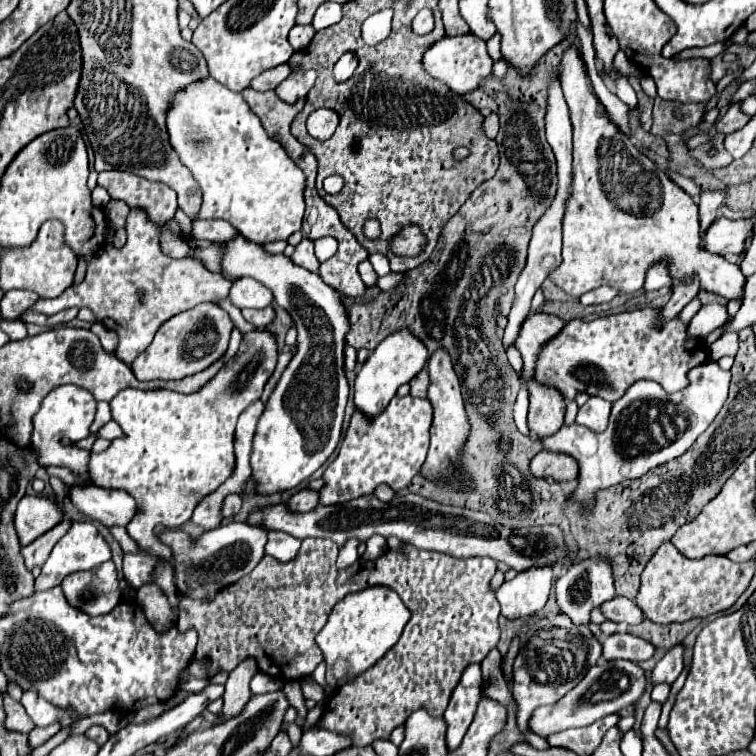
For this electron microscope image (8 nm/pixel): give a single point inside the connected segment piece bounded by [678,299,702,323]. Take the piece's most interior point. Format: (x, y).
(691, 309)

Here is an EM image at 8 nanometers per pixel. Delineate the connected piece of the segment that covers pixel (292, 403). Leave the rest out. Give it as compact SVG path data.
M240 233L222 247L222 273L234 279L254 277L260 281L274 293L276 303L294 317L294 327L298 329L296 347L300 345L300 349L294 347L294 357L260 417L250 455L258 493L292 489L324 465L340 439L344 407L348 401L344 347L350 319L346 317L346 305L342 295L326 285L318 273L302 269L284 253L272 255L264 251L262 245L246 241Z

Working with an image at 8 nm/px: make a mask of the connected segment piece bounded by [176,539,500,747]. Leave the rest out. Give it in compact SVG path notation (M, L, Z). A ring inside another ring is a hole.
M304 539L298 557L288 563L280 563L278 559L264 555L264 559L252 573L242 577L242 581L236 581L236 585L220 589L214 599L198 601L190 595L182 595L176 625L180 631L188 627L194 627L198 631L198 647L194 657L206 655L212 659L212 669L208 677L218 671L232 671L242 659L254 655L258 659L260 671L282 681L302 679L304 675L312 673L312 669L316 669L316 665L322 661L322 651L318 649L316 635L326 625L326 615L330 615L330 609L338 603L338 599L346 597L348 593L366 589L366 585L392 585L398 595L406 595L406 607L412 611L412 617L400 641L370 669L366 669L354 679L348 679L328 697L318 727L342 733L350 737L352 745L364 747L370 745L374 739L388 739L390 731L402 725L416 709L426 709L432 717L442 717L464 667L470 663L480 663L498 643L500 605L494 597L494 591L490 591L490 581L496 573L496 561L490 561L488 557L458 559L446 553L420 551L412 545L404 545L402 553L390 551L388 555L372 561L370 565L368 561L360 559L356 565L342 571L334 567L334 561L336 545L330 539Z

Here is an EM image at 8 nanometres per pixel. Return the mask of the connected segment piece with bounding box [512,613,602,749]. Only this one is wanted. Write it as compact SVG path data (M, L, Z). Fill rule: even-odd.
M558 613L552 621L550 617L544 617L530 625L528 633L524 635L520 653L514 661L512 687L512 695L518 703L518 729L526 737L526 743L536 749L550 749L544 737L529 732L530 713L538 709L538 705L554 705L558 697L564 697L574 685L578 685L578 681L582 681L586 671L600 659L600 655L602 645L588 629L588 625L574 625L574 621L570 621L570 617L564 617L564 613Z

